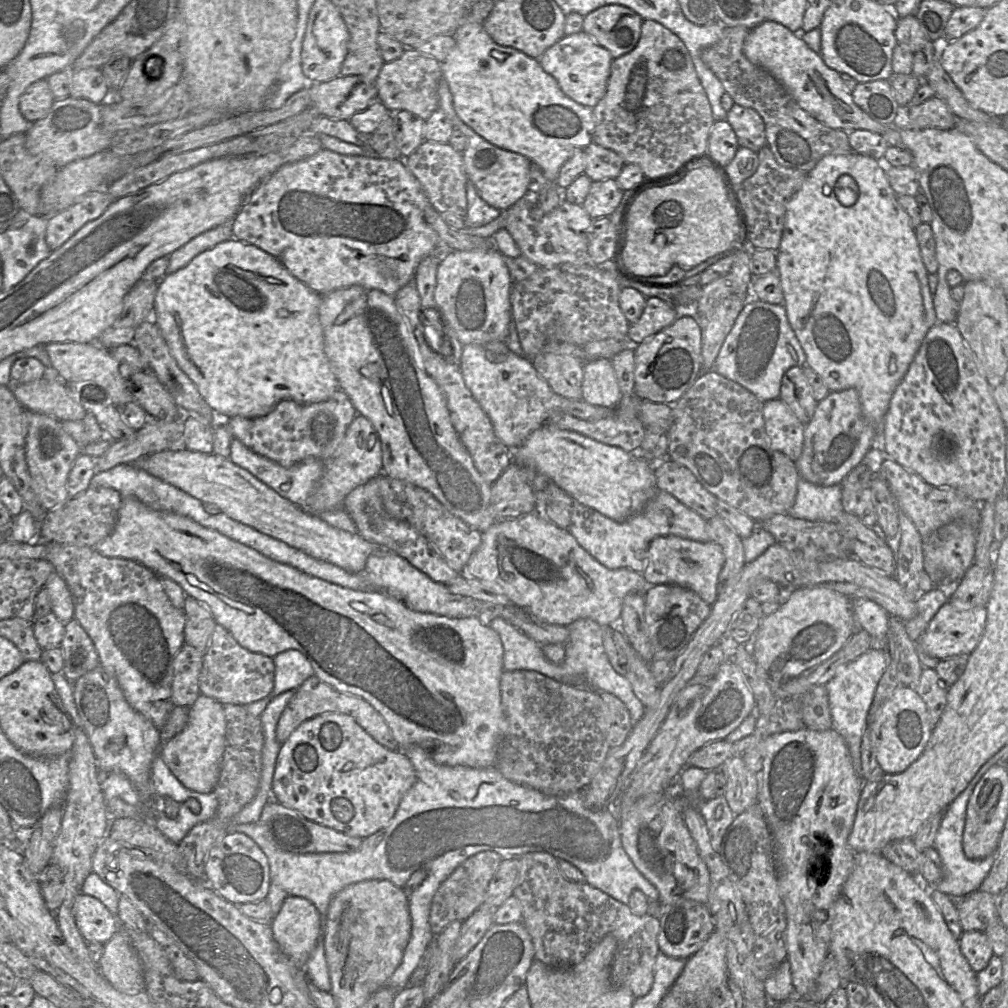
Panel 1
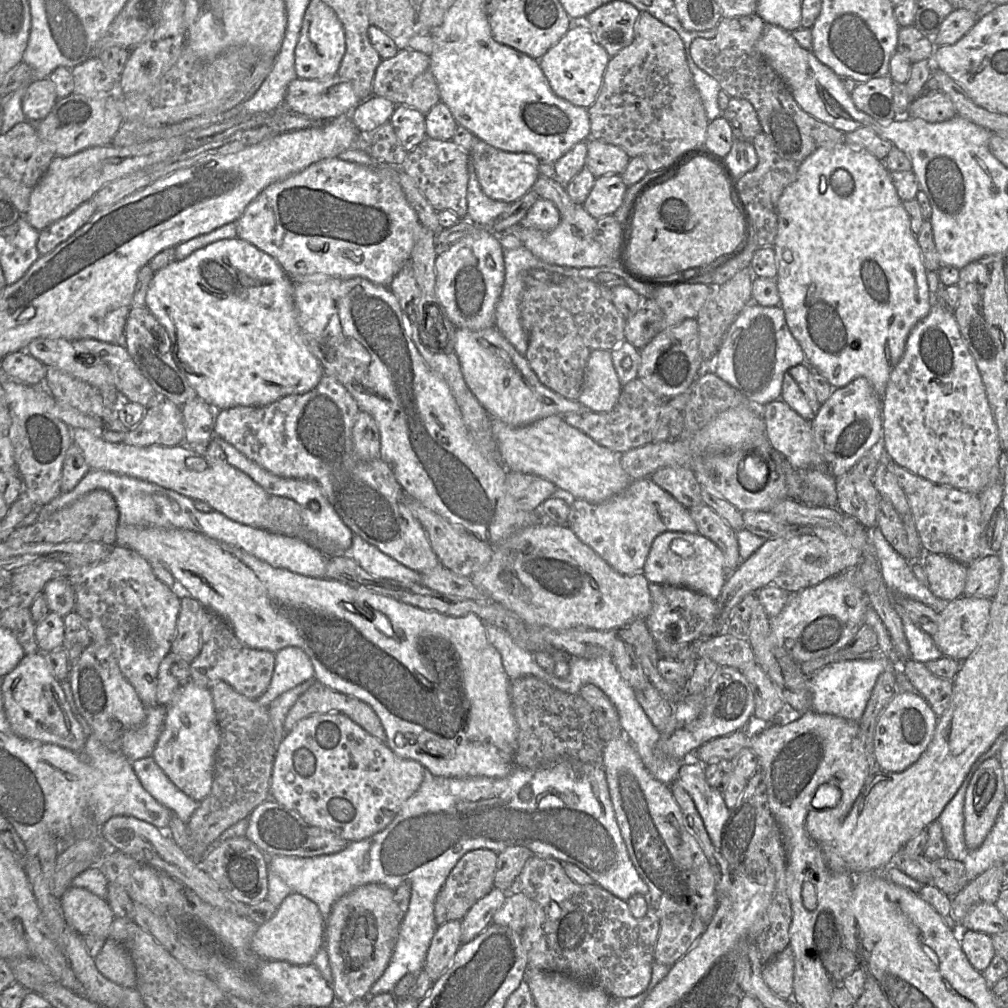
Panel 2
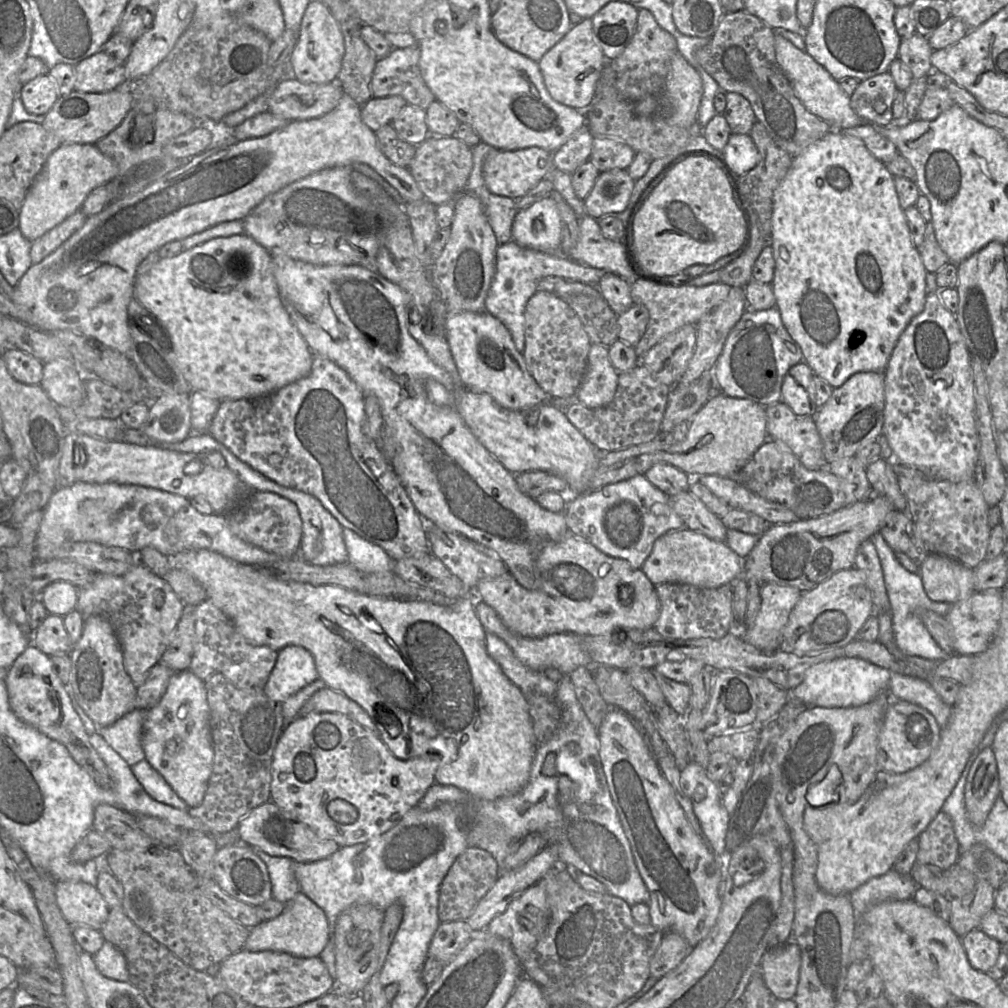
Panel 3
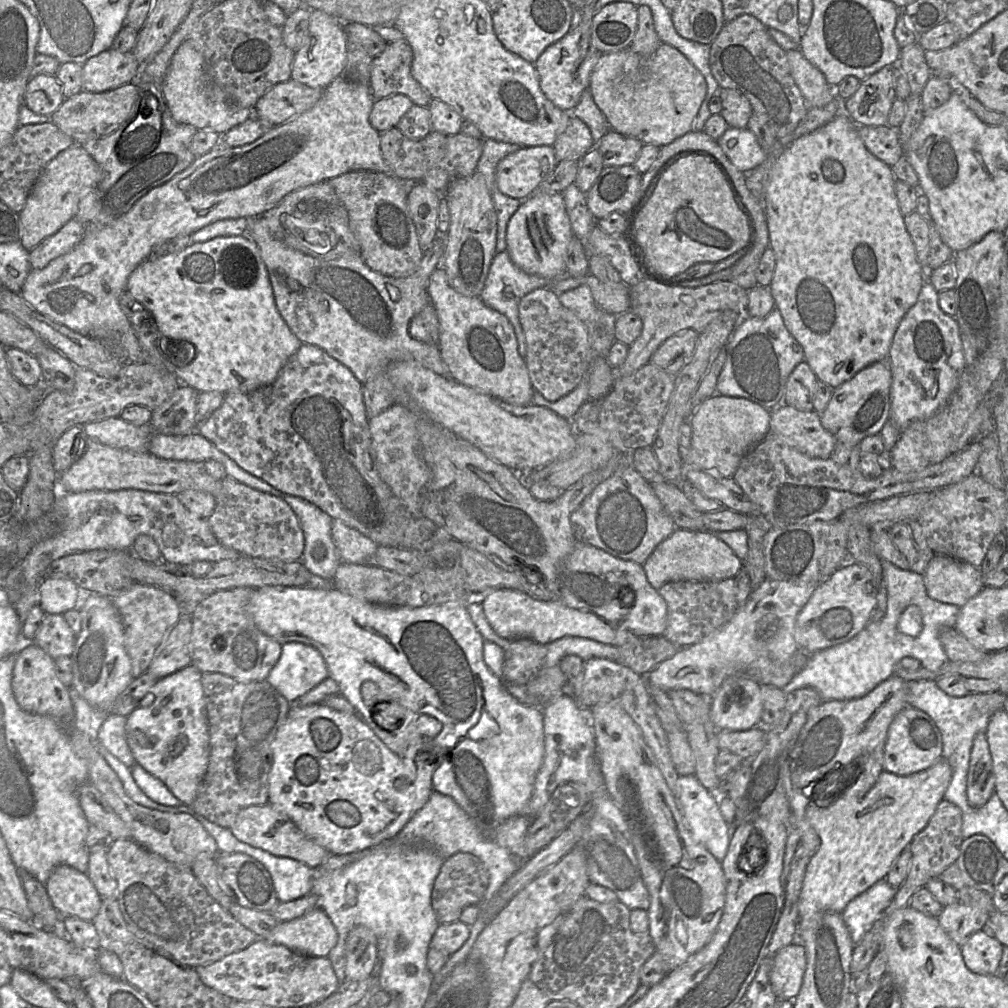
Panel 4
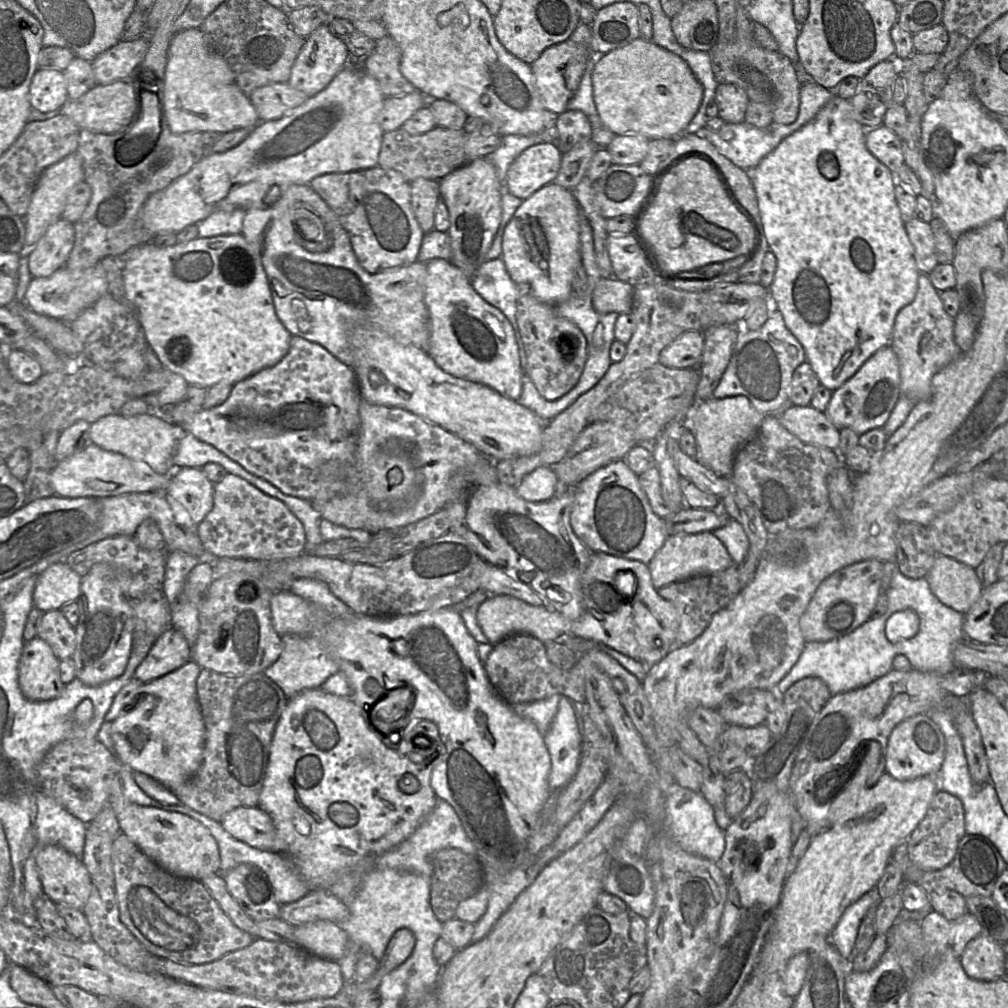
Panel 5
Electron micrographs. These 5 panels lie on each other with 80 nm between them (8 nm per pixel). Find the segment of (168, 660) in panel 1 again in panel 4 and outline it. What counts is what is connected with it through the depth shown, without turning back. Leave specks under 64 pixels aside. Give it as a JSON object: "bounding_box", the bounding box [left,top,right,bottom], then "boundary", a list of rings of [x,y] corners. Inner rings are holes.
{"bounding_box":[111,582,183,678],"boundary":[[[138,582],[111,599],[123,624],[124,645],[131,661],[132,676],[138,678],[146,673],[167,633],[180,619],[183,608],[168,591]]]}

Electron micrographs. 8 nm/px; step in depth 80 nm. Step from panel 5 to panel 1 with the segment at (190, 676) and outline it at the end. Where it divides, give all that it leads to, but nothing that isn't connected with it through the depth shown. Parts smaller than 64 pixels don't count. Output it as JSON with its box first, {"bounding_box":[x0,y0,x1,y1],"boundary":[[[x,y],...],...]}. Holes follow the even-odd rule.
{"bounding_box":[159,694,226,793],"boundary":[[[200,694],[189,707],[184,729],[163,743],[159,756],[174,776],[189,790],[209,793],[216,787],[225,750],[226,721],[223,705]]]}

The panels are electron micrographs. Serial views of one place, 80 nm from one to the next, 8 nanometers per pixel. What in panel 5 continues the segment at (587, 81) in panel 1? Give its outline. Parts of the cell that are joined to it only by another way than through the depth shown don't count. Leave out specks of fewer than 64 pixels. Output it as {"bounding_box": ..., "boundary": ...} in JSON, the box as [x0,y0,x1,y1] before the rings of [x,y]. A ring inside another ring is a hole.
{"bounding_box":[530,38,590,115],"boundary":[[[570,38],[545,49],[530,68],[541,104],[558,115],[566,111],[568,101],[575,94],[590,59],[590,51]]]}

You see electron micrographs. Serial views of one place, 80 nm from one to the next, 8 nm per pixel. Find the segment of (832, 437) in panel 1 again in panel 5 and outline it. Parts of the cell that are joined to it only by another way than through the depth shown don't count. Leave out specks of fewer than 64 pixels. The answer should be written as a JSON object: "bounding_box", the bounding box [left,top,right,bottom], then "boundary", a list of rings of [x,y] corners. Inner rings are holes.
{"bounding_box":[824,345,901,435],"boundary":[[[887,345],[871,356],[841,387],[832,392],[824,413],[838,428],[849,428],[858,435],[883,428],[901,397],[901,377],[898,357]]]}

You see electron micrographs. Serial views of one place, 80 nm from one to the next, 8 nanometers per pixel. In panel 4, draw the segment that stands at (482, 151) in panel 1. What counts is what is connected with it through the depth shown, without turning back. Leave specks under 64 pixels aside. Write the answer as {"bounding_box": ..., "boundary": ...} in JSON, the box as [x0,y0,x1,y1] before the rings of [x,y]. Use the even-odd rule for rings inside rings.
{"bounding_box":[497,146,557,201],"boundary":[[[553,146],[522,147],[499,161],[497,188],[504,195],[524,201],[551,175],[557,163]]]}

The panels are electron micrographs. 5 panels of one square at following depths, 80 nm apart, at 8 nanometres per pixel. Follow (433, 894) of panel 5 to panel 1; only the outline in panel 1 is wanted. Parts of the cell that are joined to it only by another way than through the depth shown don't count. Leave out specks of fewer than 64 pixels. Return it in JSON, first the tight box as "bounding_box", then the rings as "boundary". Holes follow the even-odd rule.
{"bounding_box":[429,851,502,936],"boundary":[[[495,851],[479,852],[460,864],[441,883],[433,896],[429,916],[431,931],[435,936],[442,932],[452,921],[467,919],[484,903],[488,885],[502,859]]]}

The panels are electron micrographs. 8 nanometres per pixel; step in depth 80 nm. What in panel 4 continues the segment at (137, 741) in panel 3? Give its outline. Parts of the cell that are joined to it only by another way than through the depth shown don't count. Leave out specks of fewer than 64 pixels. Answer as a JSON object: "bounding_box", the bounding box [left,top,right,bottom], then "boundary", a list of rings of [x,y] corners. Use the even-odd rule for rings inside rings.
{"bounding_box":[98,714,135,768],"boundary":[[[109,714],[99,729],[98,741],[119,761],[131,768],[135,765],[135,759],[126,740],[126,721],[125,716]]]}

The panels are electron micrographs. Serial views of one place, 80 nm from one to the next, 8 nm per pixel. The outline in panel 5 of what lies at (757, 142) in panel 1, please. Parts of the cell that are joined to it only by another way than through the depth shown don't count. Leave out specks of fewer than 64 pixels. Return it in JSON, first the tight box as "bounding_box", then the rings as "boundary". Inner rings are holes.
{"bounding_box":[713,83,750,123],"boundary":[[[719,83],[713,100],[718,106],[718,116],[725,123],[745,121],[750,100],[747,93],[740,86],[732,83]]]}

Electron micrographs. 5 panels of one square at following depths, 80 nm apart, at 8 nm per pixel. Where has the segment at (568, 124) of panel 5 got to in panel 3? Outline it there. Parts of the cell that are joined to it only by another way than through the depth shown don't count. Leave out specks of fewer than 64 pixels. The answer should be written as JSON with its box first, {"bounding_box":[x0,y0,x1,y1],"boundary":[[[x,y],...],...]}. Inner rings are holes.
{"bounding_box":[553,126,594,174],"boundary":[[[585,126],[574,132],[570,138],[553,152],[554,167],[573,174],[585,161],[589,160],[594,136]]]}

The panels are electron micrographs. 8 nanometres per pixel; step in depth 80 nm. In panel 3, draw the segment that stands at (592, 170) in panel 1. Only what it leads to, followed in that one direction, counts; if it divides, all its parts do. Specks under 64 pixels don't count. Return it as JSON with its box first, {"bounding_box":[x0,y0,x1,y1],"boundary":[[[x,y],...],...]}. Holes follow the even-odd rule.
{"bounding_box":[589,137,636,172],"boundary":[[[594,137],[589,160],[599,172],[627,169],[636,152],[622,141],[608,137]]]}

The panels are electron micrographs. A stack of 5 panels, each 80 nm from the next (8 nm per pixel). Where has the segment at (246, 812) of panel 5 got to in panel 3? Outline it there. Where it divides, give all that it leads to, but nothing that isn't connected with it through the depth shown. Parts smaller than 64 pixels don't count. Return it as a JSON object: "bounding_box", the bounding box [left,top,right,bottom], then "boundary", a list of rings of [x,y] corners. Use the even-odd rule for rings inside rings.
{"bounding_box":[236,800,340,863],"boundary":[[[270,800],[251,810],[241,819],[236,829],[242,843],[252,848],[258,848],[272,856],[289,857],[300,863],[325,859],[340,848],[336,842],[319,837],[294,814],[279,808]]]}

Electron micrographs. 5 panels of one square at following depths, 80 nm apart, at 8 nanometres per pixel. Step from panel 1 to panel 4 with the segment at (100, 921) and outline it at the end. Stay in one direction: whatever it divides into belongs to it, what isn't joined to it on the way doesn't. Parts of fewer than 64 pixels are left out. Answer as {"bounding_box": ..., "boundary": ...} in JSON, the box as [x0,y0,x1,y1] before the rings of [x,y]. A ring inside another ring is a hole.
{"bounding_box":[45,865,102,922],"boundary":[[[58,865],[52,870],[45,887],[61,916],[75,916],[92,922],[99,912],[102,898],[86,873]]]}

